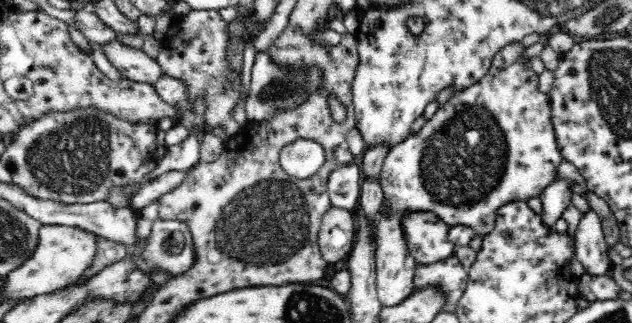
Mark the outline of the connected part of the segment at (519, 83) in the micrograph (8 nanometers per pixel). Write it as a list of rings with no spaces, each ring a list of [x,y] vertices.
[[[521,41],[512,42],[503,48],[493,57],[491,66],[483,79],[478,80],[471,87],[464,88],[463,91],[456,91],[456,93],[445,103],[439,106],[437,111],[417,132],[412,132],[409,138],[401,140],[397,146],[389,149],[387,157],[385,158],[380,174],[380,185],[384,192],[384,199],[382,200],[382,214],[376,224],[376,253],[374,256],[376,266],[376,291],[378,292],[378,299],[381,301],[381,306],[392,307],[399,304],[405,297],[408,297],[414,291],[413,278],[415,276],[415,259],[409,253],[407,241],[405,241],[405,233],[403,233],[403,216],[409,212],[432,212],[438,216],[445,224],[450,227],[457,225],[469,226],[475,230],[477,235],[486,235],[493,230],[496,221],[496,212],[500,206],[512,203],[513,201],[524,200],[528,201],[530,198],[540,196],[540,194],[552,182],[557,180],[557,167],[564,161],[559,145],[557,145],[557,137],[555,137],[555,127],[551,120],[551,97],[549,94],[541,92],[537,87],[539,84],[539,74],[533,68],[529,67],[529,62],[525,63],[519,61],[525,52],[525,45]]]

